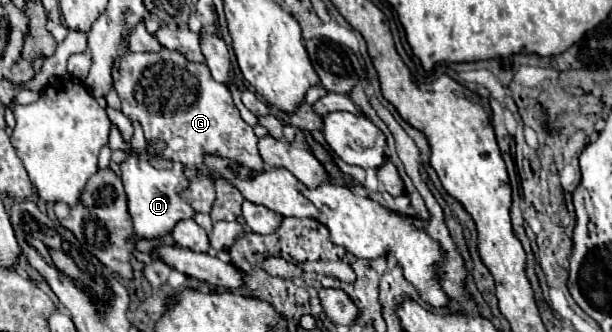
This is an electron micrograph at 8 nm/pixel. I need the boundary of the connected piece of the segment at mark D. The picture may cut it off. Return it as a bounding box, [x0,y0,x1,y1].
[120,150,194,240]

